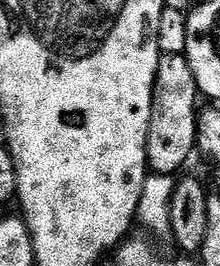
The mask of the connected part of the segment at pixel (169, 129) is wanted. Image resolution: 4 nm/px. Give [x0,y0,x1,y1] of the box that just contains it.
[145,54,199,176]

